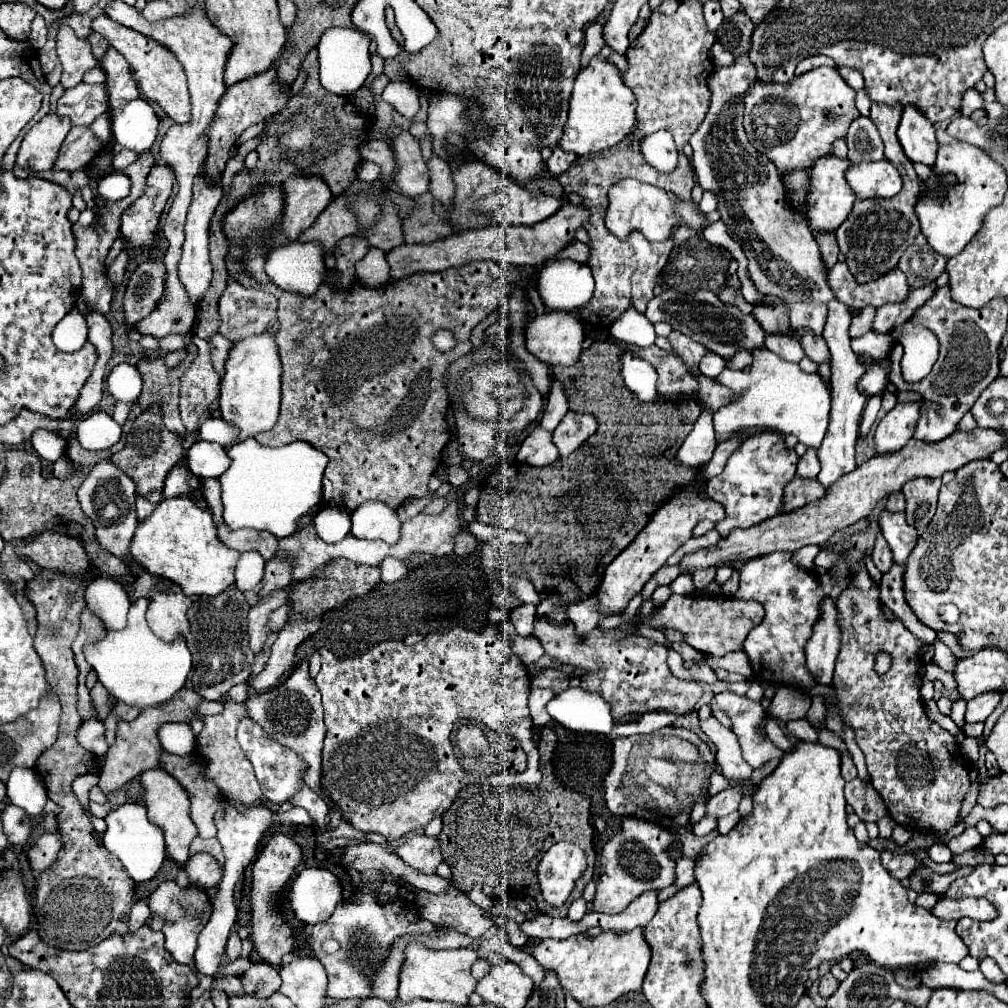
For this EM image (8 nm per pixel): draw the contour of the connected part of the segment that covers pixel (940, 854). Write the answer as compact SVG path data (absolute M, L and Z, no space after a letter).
M933 844L933 846L929 848L929 858L931 858L933 862L951 862L953 854L951 854L951 850L949 850L945 844Z

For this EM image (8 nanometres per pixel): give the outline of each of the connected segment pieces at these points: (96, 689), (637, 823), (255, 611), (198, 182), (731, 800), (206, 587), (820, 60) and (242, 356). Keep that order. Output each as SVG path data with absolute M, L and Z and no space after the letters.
M97 682L93 686L93 690L91 690L91 702L97 708L97 720L105 722L107 710L111 708L111 698L109 698L109 692L105 690L105 686L101 686L101 682Z
M625 818L621 832L613 834L601 850L601 876L597 882L595 910L605 914L619 914L645 890L661 890L675 882L675 860L669 858L669 848L675 842L673 834L661 824L639 818Z
M277 590L275 594L267 596L267 600L255 604L249 610L249 622L247 622L247 634L249 634L249 648L259 654L265 646L265 640L269 636L269 614L275 612L279 606L287 604L287 590Z
M199 174L195 178L195 186L193 186L193 202L189 206L189 214L187 214L187 224L185 224L185 244L183 244L183 254L181 254L181 260L179 260L179 266L177 266L177 272L179 272L179 280L189 296L189 302L197 308L201 304L201 300L205 298L207 294L207 288L211 284L211 278L213 278L213 268L211 268L211 262L209 262L209 222L211 222L211 216L223 196L223 190L221 190L221 184L213 186L211 182L205 184L205 180L209 180L207 176L203 178L203 174Z
M735 786L733 788L725 788L725 790L721 790L719 794L715 794L707 802L707 814L713 814L717 818L727 816L727 814L731 814L731 812L737 810L737 806L739 806L739 802L741 802L741 798L745 794L755 794L755 792L757 792L757 786L751 792L747 792L743 788L735 788Z
M165 498L157 504L153 514L137 524L137 530L133 534L133 546L129 548L129 554L135 562L139 562L151 576L175 582L181 586L185 596L217 596L227 586L235 582L235 564L239 560L239 552L223 546L217 538L217 530L211 520L211 512L199 508L189 498Z
M809 56L809 58L805 58L797 64L795 76L801 76L801 74L813 70L813 68L819 68L819 66L835 66L835 62L829 56Z
M263 332L259 336L251 336L237 342L231 348L229 360L225 364L219 394L221 418L237 426L239 430L237 442L259 432L271 430L279 418L279 400L281 400L281 360L275 338Z

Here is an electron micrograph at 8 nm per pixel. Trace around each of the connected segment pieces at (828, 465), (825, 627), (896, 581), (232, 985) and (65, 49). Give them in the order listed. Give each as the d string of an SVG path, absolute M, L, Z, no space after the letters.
M839 300L829 302L827 310L829 310L829 320L825 322L823 338L831 350L833 376L831 376L831 422L829 422L825 440L823 440L821 448L817 450L817 456L821 462L821 472L819 472L817 480L823 484L823 488L829 488L837 478L855 470L857 430L859 430L861 414L863 414L863 408L867 402L867 396L859 390L859 380L865 374L865 368L859 364L855 352L849 346L851 338L849 338L847 330L851 324L851 310L845 304L841 304Z
M825 598L821 602L821 618L817 620L813 636L805 646L805 666L817 684L831 684L839 646L841 630L837 626L837 608L831 598Z
M893 564L893 568L883 574L881 580L881 602L899 618L899 622L905 624L905 628L915 634L917 638L925 640L927 644L931 644L935 640L935 630L929 630L923 622L917 620L917 616L913 614L913 610L909 608L909 604L905 602L905 594L903 594L903 566L901 564Z
M221 976L221 978L217 978L217 980L213 982L213 988L221 988L221 990L225 990L227 994L239 994L239 992L243 990L241 980L235 978L235 976Z
M61 24L57 32L57 54L63 64L61 84L65 88L73 88L83 80L83 74L97 66L95 56L91 54L89 40L77 38L71 26Z

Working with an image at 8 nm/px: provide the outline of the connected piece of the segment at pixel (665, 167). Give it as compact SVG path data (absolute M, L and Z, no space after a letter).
M666 130L657 131L641 140L645 160L659 172L673 172L677 166L677 148L672 135Z

